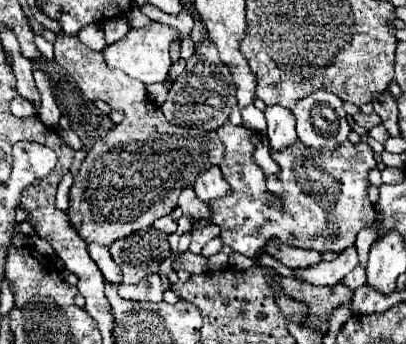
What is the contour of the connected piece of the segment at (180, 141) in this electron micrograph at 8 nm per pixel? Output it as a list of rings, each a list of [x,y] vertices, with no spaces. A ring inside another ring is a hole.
[[[57,34],[55,42],[55,60],[73,76],[73,80],[79,84],[81,92],[92,102],[102,100],[111,105],[113,110],[123,110],[125,118],[119,126],[115,126],[107,136],[97,140],[93,148],[89,150],[87,158],[81,164],[81,170],[73,182],[71,188],[71,204],[69,204],[69,216],[73,220],[73,226],[81,232],[81,238],[85,242],[97,242],[109,246],[113,240],[127,236],[137,230],[151,228],[151,224],[157,218],[163,218],[171,214],[171,210],[177,206],[181,184],[193,186],[199,172],[205,172],[209,166],[221,166],[225,160],[225,146],[221,144],[215,130],[207,132],[203,128],[181,128],[165,120],[163,112],[157,112],[155,104],[147,98],[145,86],[139,80],[133,80],[125,76],[123,72],[113,72],[111,68],[105,68],[101,52],[93,52],[85,48],[77,36],[65,36]]]

